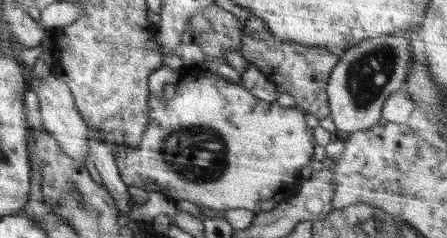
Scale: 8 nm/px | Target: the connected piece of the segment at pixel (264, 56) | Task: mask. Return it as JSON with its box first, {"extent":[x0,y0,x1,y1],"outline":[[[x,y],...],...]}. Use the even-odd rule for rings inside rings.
{"extent":[238,16,339,120],"outline":[[[255,16],[249,18],[244,25],[244,36],[238,49],[244,59],[251,61],[270,82],[274,83],[279,93],[291,95],[296,101],[296,108],[302,112],[307,111],[319,120],[329,117],[326,89],[339,56],[328,52],[326,47],[280,41],[272,36],[268,24]]]}

